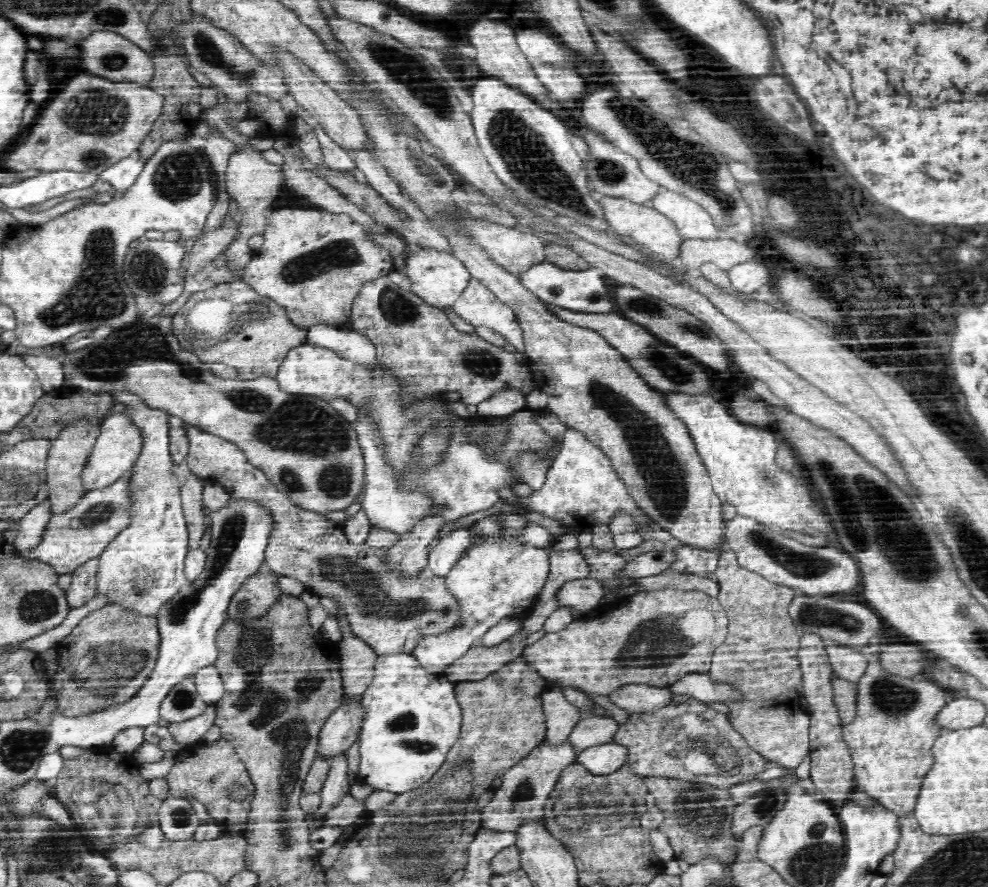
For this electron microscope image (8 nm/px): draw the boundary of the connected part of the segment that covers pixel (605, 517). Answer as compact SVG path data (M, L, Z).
M570 429L565 434L562 448L553 460L553 466L547 473L545 484L539 491L530 496L518 496L513 488L501 489L500 498L503 501L517 504L519 507L534 511L542 516L552 517L570 530L580 532L582 535L589 532L597 523L610 525L612 518L618 513L632 515L639 528L635 531L642 536L653 530L653 521L644 513L636 501L629 495L626 485L614 471L607 455L590 442L586 436L576 430Z

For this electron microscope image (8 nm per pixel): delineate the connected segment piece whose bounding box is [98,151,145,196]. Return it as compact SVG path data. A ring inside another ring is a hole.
M134 151L129 157L123 158L101 172L98 179L109 182L119 196L134 184L135 178L142 172L145 162L139 151Z

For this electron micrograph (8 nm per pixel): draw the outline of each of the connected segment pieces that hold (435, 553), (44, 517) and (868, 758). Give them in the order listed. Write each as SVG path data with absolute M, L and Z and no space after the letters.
M458 528L446 536L446 540L439 538L440 542L435 546L429 556L427 567L439 577L445 577L450 572L450 566L462 555L462 550L467 550L470 544L470 534L466 530Z
M46 499L28 511L26 516L19 518L15 547L23 551L38 546L44 532L46 532L46 526L50 524L52 515L51 502Z
M882 622L882 626L878 626L878 638L872 638L874 642L871 641L860 649L869 659L869 663L864 675L857 682L857 715L850 724L842 727L843 740L850 749L851 762L854 765L856 786L876 802L882 803L882 806L903 817L915 807L922 780L934 764L932 751L934 742L943 731L937 722L937 714L956 695L945 688L940 688L932 680L920 682L920 677L906 678L886 671L881 662L882 648L890 646L890 642L896 644L894 638L898 638L898 634L894 634L894 630L886 630L886 622Z

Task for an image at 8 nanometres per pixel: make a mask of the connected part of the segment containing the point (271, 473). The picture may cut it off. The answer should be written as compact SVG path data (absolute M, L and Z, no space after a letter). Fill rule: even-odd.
M155 315L152 316L152 318L142 320L142 324L140 324L140 322L136 324L136 321L134 321L119 329L114 329L107 338L95 338L92 344L82 349L72 352L63 352L61 354L66 387L72 385L72 388L76 387L80 390L91 392L91 394L110 393L114 390L128 391L132 394L138 395L144 400L148 407L169 411L170 415L182 419L184 425L196 426L205 432L233 442L240 447L240 450L243 451L250 464L266 473L270 482L272 482L280 492L287 494L287 497L292 501L292 504L299 506L304 510L326 515L328 512L334 512L334 510L348 508L350 504L354 504L354 502L358 500L358 496L360 496L362 491L365 490L365 458L361 450L361 445L357 439L355 424L348 422L342 414L339 414L326 398L310 398L310 395L306 396L306 398L302 398L302 394L286 393L280 389L277 379L272 378L269 375L259 375L258 378L253 379L225 379L216 376L210 370L209 363L202 363L193 352L180 348L178 342L178 335L174 334L173 331L173 315Z

